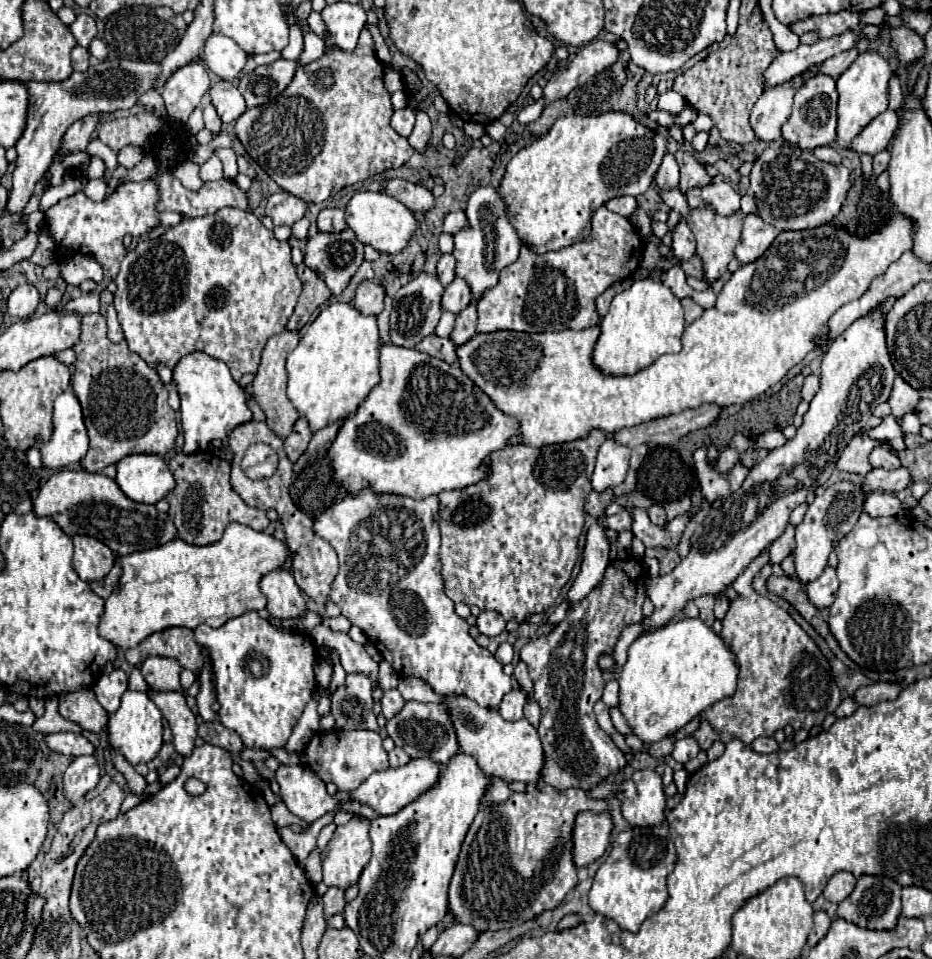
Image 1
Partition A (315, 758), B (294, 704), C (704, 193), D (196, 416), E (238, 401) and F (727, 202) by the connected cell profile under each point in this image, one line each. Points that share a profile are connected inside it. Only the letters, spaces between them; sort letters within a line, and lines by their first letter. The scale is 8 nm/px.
A
B
C F
D E

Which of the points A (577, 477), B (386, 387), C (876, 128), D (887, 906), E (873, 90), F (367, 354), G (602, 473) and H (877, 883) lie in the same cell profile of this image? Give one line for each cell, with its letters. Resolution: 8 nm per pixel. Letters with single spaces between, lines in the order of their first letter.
A
B
C
D H
E
F
G

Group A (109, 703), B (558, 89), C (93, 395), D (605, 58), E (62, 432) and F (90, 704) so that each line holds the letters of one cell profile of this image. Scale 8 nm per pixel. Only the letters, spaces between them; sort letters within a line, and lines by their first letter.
A
B D
C
E
F

